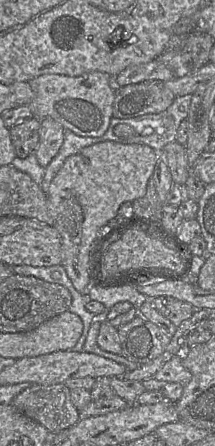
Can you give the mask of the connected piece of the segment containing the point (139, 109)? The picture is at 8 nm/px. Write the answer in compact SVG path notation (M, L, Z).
M160 80L115 86L113 117L126 119L158 114L165 111L174 99L174 94Z

